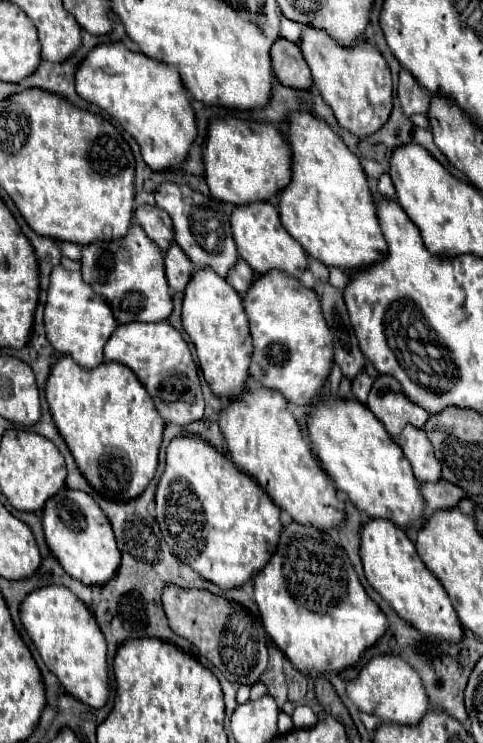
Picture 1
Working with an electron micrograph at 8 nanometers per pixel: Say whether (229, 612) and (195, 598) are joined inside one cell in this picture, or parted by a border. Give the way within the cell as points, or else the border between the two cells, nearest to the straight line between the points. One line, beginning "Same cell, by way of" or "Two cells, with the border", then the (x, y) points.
Same cell, by way of (210, 609)

